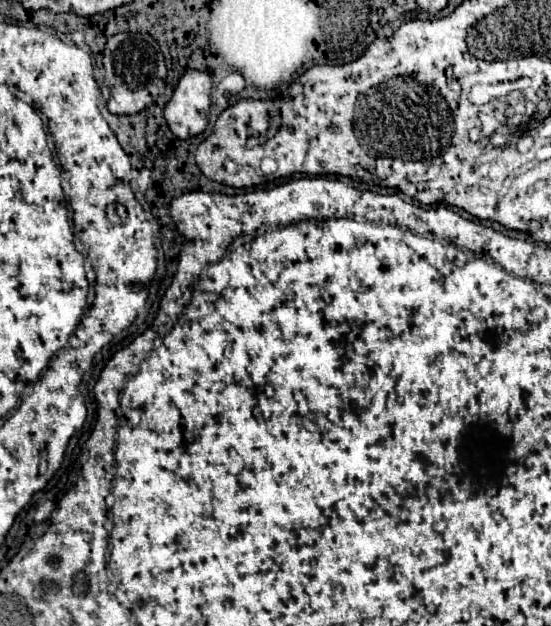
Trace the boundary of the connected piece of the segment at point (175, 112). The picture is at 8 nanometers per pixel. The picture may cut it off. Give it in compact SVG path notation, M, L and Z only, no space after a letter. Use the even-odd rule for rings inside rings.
M187 70L165 106L165 120L171 132L185 140L201 134L209 124L211 76L201 70Z

